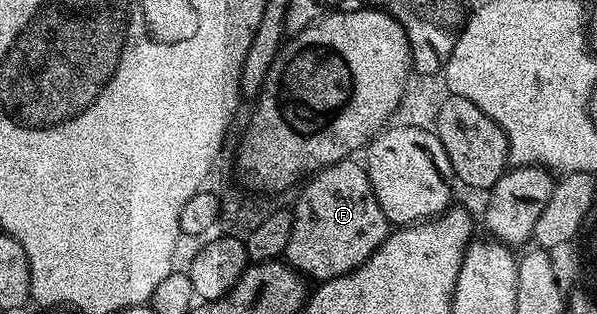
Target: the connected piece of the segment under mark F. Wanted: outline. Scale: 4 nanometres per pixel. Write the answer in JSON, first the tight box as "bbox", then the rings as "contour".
{"bbox":[284,160,386,281],"contour":[[[342,160],[313,173],[301,185],[302,193],[292,205],[294,225],[284,260],[307,281],[331,280],[356,270],[386,241],[386,215],[380,210],[380,202],[376,202],[365,167],[356,161]]]}

